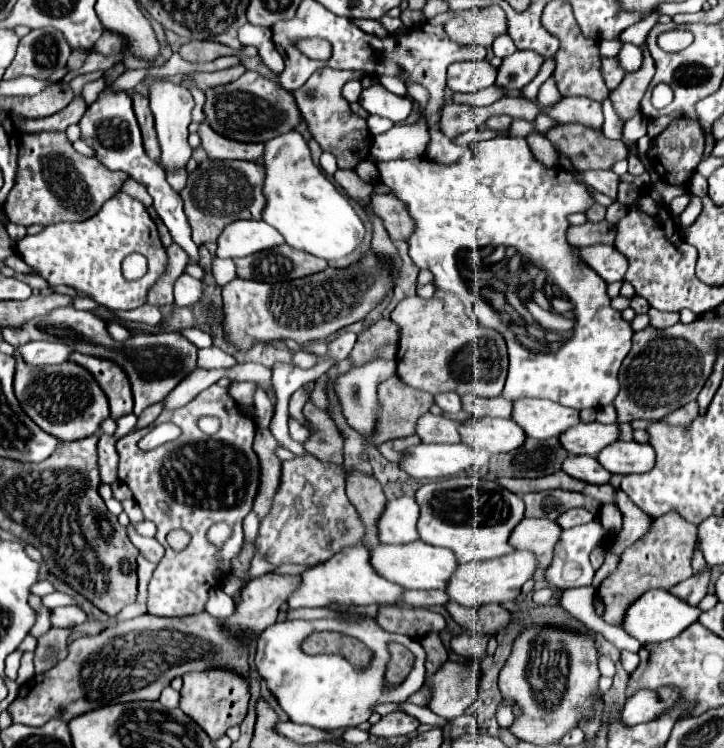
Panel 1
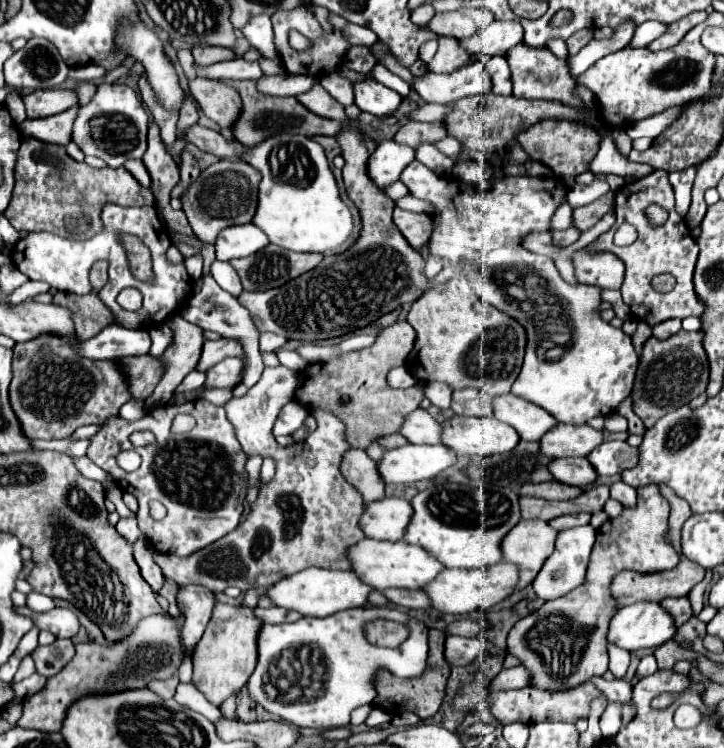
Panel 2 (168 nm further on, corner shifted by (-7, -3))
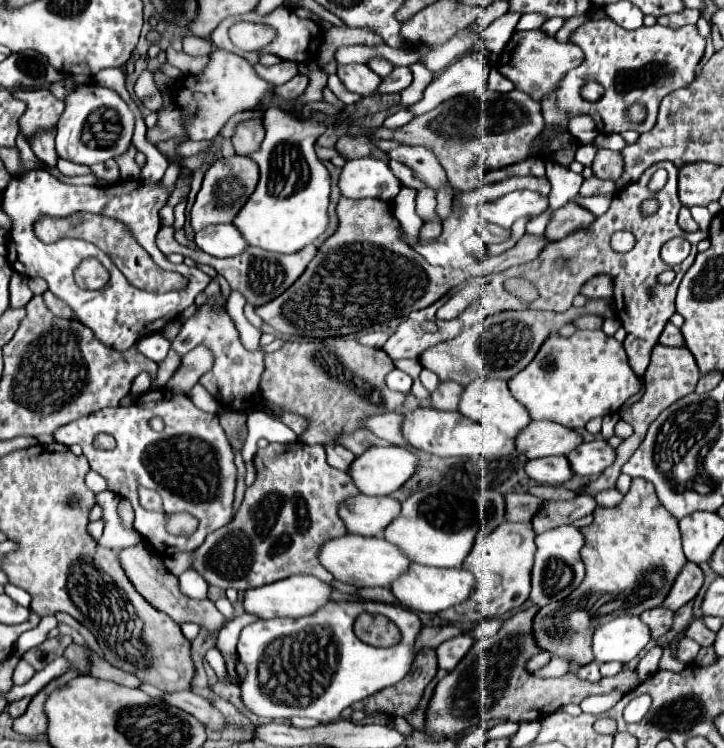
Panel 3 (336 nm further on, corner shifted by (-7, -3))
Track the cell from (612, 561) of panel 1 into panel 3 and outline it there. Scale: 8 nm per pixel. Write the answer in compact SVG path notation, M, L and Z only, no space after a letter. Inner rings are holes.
M614 689L614 691L606 693L606 695L592 695L592 697L586 697L586 699L580 703L580 707L582 707L584 713L606 713L606 711L610 711L610 709L616 705L616 701L618 701L622 695L624 695L624 693L622 693L620 689Z

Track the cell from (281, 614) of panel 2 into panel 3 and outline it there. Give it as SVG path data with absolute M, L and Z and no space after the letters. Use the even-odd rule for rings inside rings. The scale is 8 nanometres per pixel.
M244 613L244 615L234 617L232 621L228 621L228 625L222 627L222 631L220 631L220 635L218 635L218 649L220 649L220 653L224 655L224 659L236 649L236 639L238 639L242 627L246 627L246 625L250 625L250 623L254 623L254 621L258 621L256 615Z

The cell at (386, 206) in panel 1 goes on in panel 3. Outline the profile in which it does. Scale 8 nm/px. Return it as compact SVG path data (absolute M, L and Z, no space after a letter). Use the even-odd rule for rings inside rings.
M424 223L420 227L420 241L430 241L430 239L438 239L438 235L442 233L442 223Z

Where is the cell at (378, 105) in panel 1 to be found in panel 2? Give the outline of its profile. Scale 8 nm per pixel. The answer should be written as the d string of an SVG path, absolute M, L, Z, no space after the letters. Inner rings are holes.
M366 77L364 81L356 81L352 85L354 103L360 107L360 111L368 111L372 115L392 115L402 103L402 97L396 91L388 89L372 77Z

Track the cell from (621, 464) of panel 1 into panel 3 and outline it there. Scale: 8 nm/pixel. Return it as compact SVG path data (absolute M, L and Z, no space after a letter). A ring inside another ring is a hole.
M596 439L590 443L582 443L576 451L568 455L570 467L576 475L598 477L606 467L610 467L616 459L616 449L608 445L606 439Z

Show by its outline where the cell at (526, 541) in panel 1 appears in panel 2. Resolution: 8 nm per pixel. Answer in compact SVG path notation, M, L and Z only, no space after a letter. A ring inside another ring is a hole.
M520 521L500 543L502 561L512 563L520 571L520 579L514 591L528 587L538 575L542 563L554 551L554 539L558 531L552 531L546 521Z

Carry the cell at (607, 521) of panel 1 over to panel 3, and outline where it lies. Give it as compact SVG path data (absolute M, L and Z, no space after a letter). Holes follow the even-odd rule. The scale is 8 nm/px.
M608 489L608 491L600 491L600 495L596 495L596 501L600 507L616 507L622 501L622 495L616 489Z

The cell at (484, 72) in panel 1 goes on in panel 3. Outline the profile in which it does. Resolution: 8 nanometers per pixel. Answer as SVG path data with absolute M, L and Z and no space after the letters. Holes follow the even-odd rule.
M472 51L446 67L432 83L424 89L424 97L410 107L414 115L422 115L438 107L442 101L452 99L456 95L484 91L486 79L490 73L488 57L484 51Z

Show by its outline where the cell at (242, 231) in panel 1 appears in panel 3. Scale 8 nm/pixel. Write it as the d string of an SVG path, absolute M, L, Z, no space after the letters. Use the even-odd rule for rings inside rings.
M212 225L196 233L196 245L212 257L236 257L246 247L248 241L236 225Z

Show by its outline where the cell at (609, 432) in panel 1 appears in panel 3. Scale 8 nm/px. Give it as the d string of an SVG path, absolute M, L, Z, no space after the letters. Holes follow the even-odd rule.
M532 421L524 433L516 437L516 449L528 459L548 457L548 455L568 455L584 443L582 435L564 425L552 421Z

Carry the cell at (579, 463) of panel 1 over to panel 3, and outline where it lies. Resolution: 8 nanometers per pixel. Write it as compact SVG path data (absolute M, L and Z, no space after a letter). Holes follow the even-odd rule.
M544 457L526 463L526 473L542 485L564 485L574 477L566 457Z

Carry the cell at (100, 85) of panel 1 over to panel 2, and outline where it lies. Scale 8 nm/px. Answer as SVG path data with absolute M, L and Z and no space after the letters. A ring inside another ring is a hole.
M78 83L74 87L74 91L78 95L78 105L86 105L92 99L92 95L96 93L96 85L94 83Z

